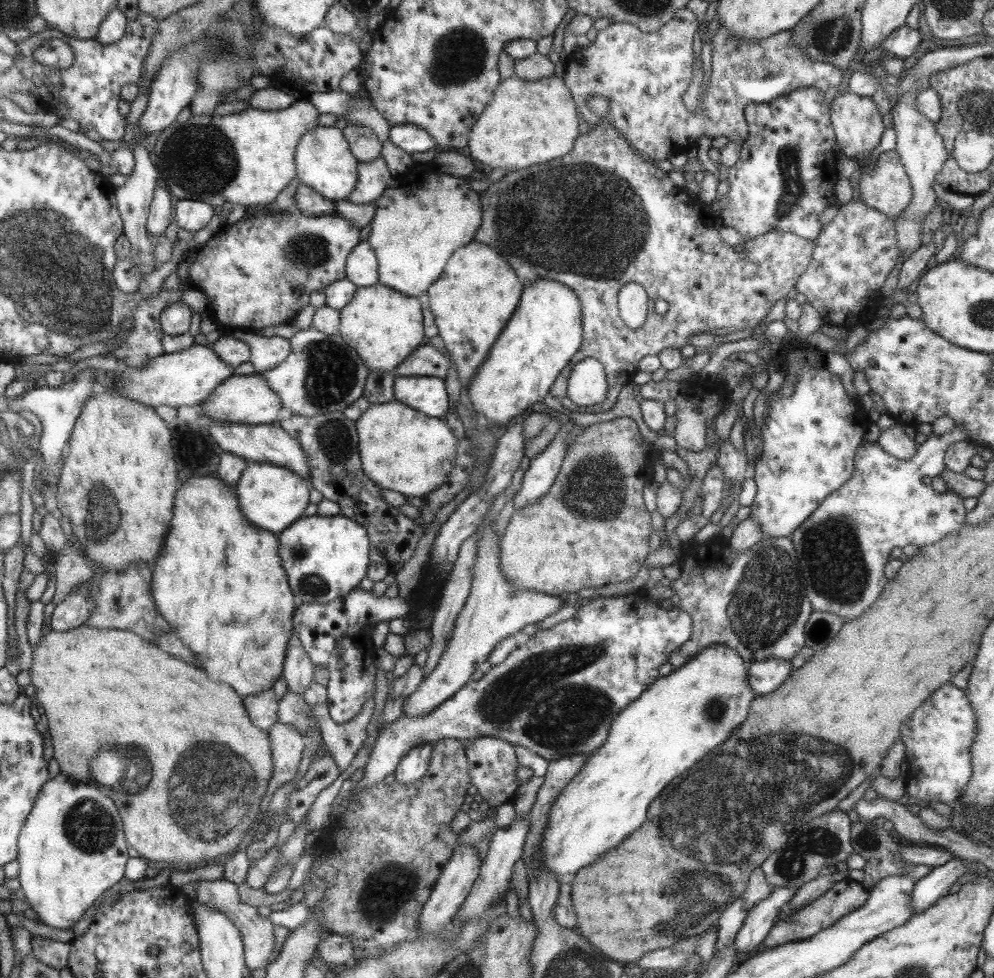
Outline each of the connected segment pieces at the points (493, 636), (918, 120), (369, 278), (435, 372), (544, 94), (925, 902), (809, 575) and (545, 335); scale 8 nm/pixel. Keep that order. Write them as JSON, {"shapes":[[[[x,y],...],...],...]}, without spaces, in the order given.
{"shapes":[[[[489,506],[481,523],[475,529],[475,536],[478,536],[477,561],[473,565],[469,594],[455,618],[450,641],[446,644],[445,652],[441,653],[435,668],[422,679],[407,698],[404,698],[402,702],[404,716],[429,714],[441,703],[451,699],[453,694],[468,682],[475,669],[486,665],[488,654],[500,640],[511,637],[528,624],[536,626],[547,616],[558,612],[563,604],[559,597],[535,592],[534,589],[514,588],[512,584],[508,584],[501,571],[500,544],[493,525],[494,520]]],[[[905,92],[891,111],[892,129],[895,134],[894,150],[912,183],[912,202],[899,218],[893,220],[896,229],[896,243],[900,248],[902,260],[905,260],[926,240],[921,236],[920,224],[936,203],[937,199],[931,186],[933,186],[936,174],[941,170],[943,163],[948,160],[947,150],[943,148],[943,140],[935,129],[935,123],[925,118],[917,110],[917,95],[918,92]]],[[[367,240],[352,248],[344,266],[344,278],[358,288],[378,283],[378,262]]],[[[426,341],[408,355],[393,372],[398,377],[435,376],[444,379],[451,363],[450,357],[445,358],[441,351],[436,350]]],[[[555,76],[537,81],[501,79],[495,94],[481,111],[468,136],[468,156],[489,166],[515,171],[561,158],[572,151],[577,138],[577,109],[564,80]]],[[[949,859],[916,880],[911,892],[912,915],[922,913],[948,894],[951,883],[966,872],[965,860]]],[[[962,424],[943,435],[931,433],[923,443],[917,444],[914,456],[907,460],[889,456],[876,442],[865,441],[857,447],[855,470],[848,483],[833,491],[790,536],[799,554],[806,597],[813,611],[834,614],[843,623],[857,619],[876,602],[888,583],[883,569],[892,548],[902,549],[907,545],[921,548],[936,544],[939,539],[965,527],[970,512],[963,506],[965,498],[949,490],[936,492],[932,484],[925,484],[925,476],[937,477],[944,471],[944,452],[951,444],[963,441],[965,433]]],[[[539,278],[524,288],[517,316],[509,320],[505,332],[492,344],[485,362],[466,386],[473,412],[485,418],[489,426],[507,425],[507,420],[511,422],[511,418],[529,412],[531,404],[541,402],[583,342],[580,301],[573,290],[549,278]]]]}

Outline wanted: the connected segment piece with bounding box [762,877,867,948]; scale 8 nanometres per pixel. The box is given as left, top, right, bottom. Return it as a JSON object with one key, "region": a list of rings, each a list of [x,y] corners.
{"region":[[[849,877],[834,882],[827,892],[824,892],[811,904],[804,906],[794,914],[789,914],[789,917],[784,916],[784,918],[775,921],[771,932],[763,939],[763,946],[767,946],[767,948],[779,947],[791,941],[808,939],[817,932],[823,931],[824,928],[831,926],[842,916],[848,915],[851,911],[856,911],[859,907],[863,907],[865,898],[867,898],[867,892],[859,886],[859,882],[853,882]]]}

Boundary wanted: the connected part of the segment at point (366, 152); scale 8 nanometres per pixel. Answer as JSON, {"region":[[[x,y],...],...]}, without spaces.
{"region":[[[346,124],[343,136],[358,162],[371,162],[380,156],[383,144],[379,142],[379,138],[376,137],[376,133],[372,129],[358,124]]]}

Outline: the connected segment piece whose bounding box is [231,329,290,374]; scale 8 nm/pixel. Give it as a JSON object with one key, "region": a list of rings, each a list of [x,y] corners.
{"region":[[[235,329],[231,338],[247,344],[250,352],[248,361],[251,362],[257,374],[279,364],[290,351],[290,342],[280,336],[262,337],[256,332]]]}

